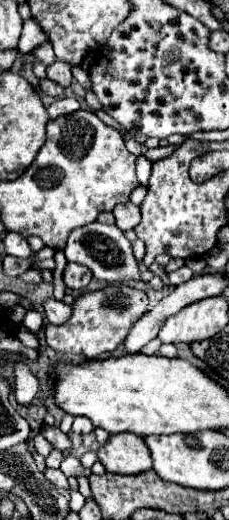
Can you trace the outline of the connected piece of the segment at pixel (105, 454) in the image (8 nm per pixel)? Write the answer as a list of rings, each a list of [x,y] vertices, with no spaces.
[[[115,434],[97,452],[101,464],[113,474],[141,474],[151,470],[151,456],[145,440],[137,434]]]

